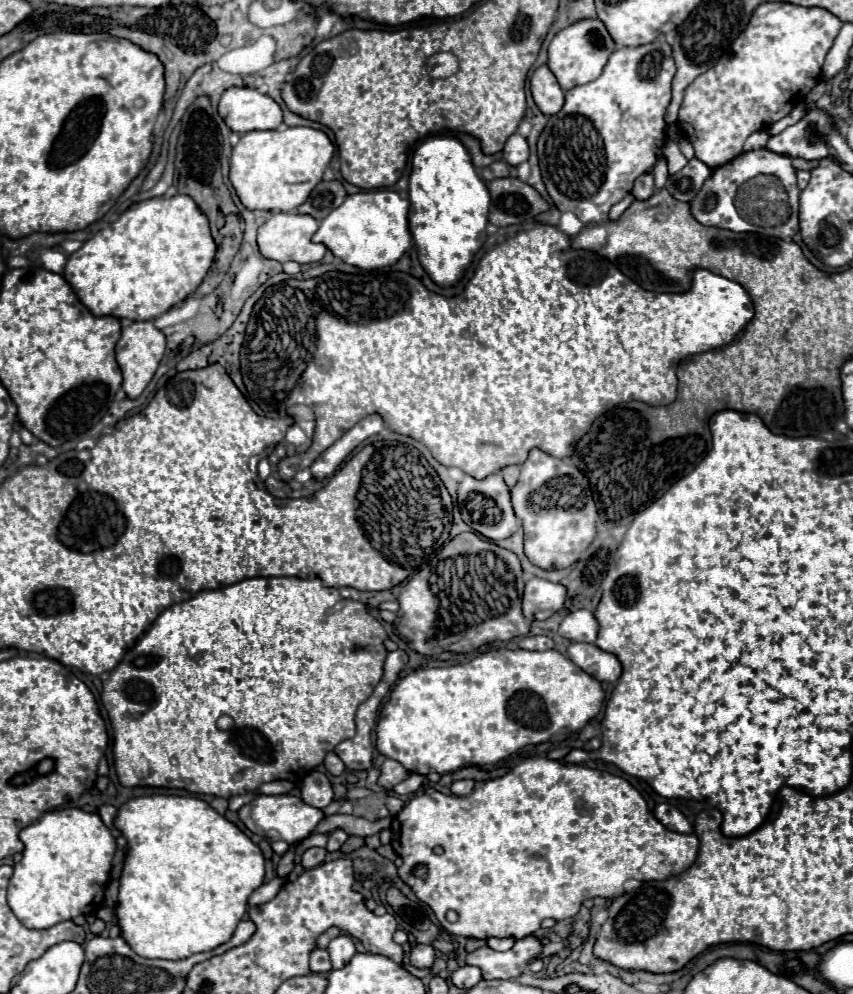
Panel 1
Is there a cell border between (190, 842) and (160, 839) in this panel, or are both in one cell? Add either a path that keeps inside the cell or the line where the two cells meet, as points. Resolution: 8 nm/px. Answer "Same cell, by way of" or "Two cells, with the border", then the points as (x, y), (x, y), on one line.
Same cell, by way of (176, 840)

